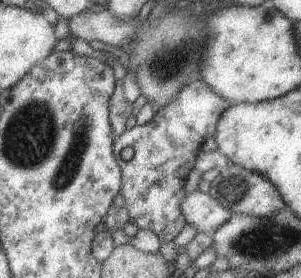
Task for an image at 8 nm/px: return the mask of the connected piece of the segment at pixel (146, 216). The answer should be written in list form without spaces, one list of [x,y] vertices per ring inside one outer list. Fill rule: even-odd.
[[[200,80],[184,87],[176,96],[176,100],[170,102],[168,106],[155,110],[154,118],[148,124],[131,126],[124,134],[115,138],[114,156],[122,170],[120,194],[126,199],[123,208],[128,210],[130,221],[138,229],[154,232],[160,238],[161,244],[174,241],[187,225],[186,218],[182,214],[182,202],[187,193],[184,188],[186,180],[194,169],[204,142],[210,137],[216,137],[218,122],[223,113],[232,105],[230,100],[222,98],[218,92],[214,92],[214,88],[210,88],[206,82]],[[126,147],[134,150],[132,160],[121,158],[121,151]]]

